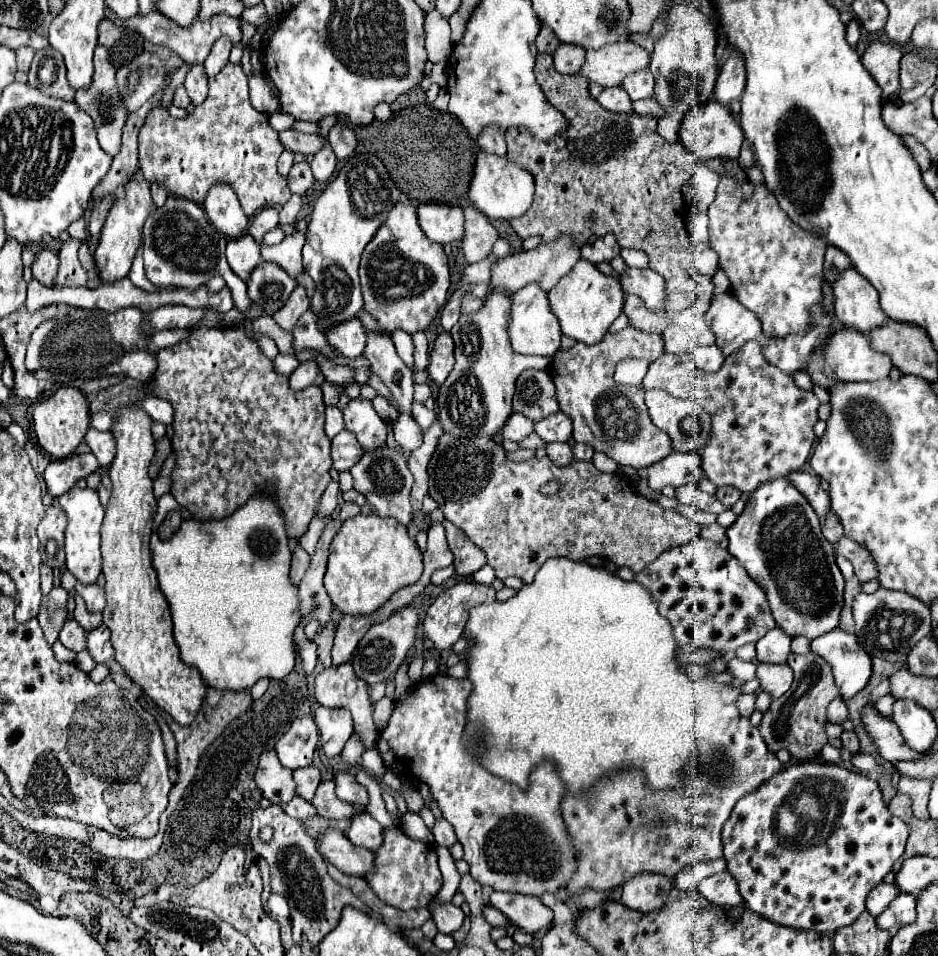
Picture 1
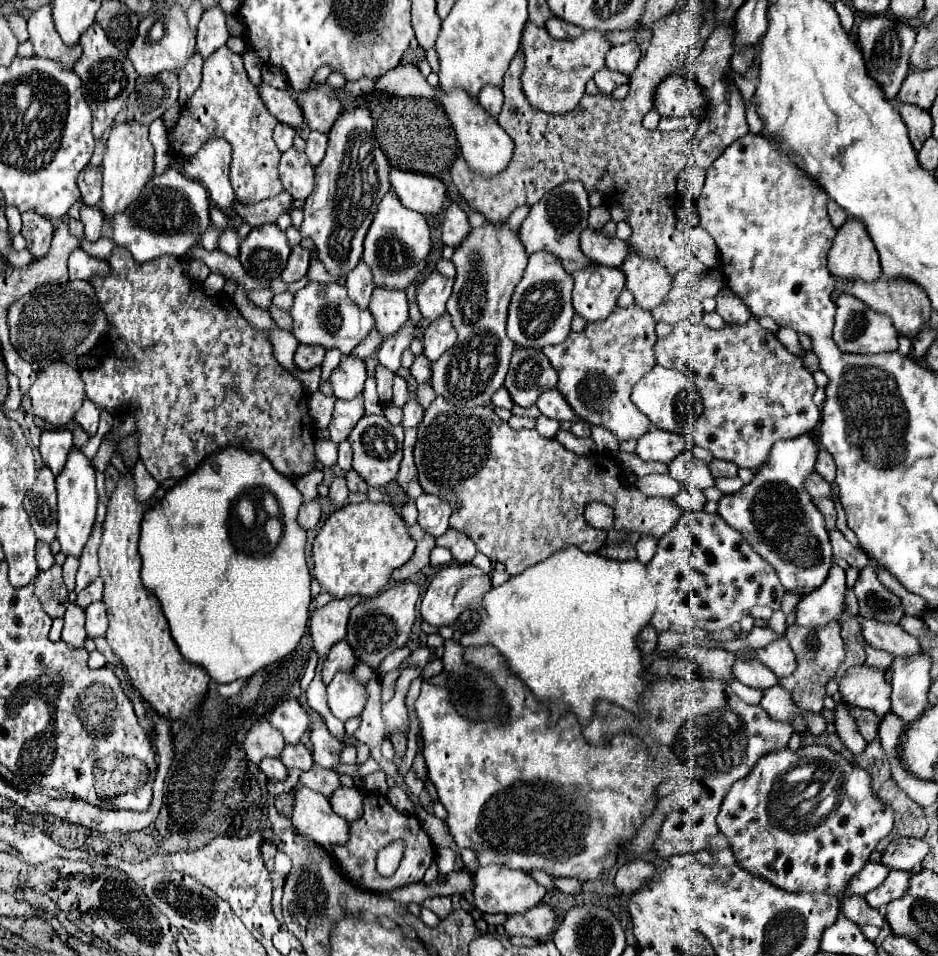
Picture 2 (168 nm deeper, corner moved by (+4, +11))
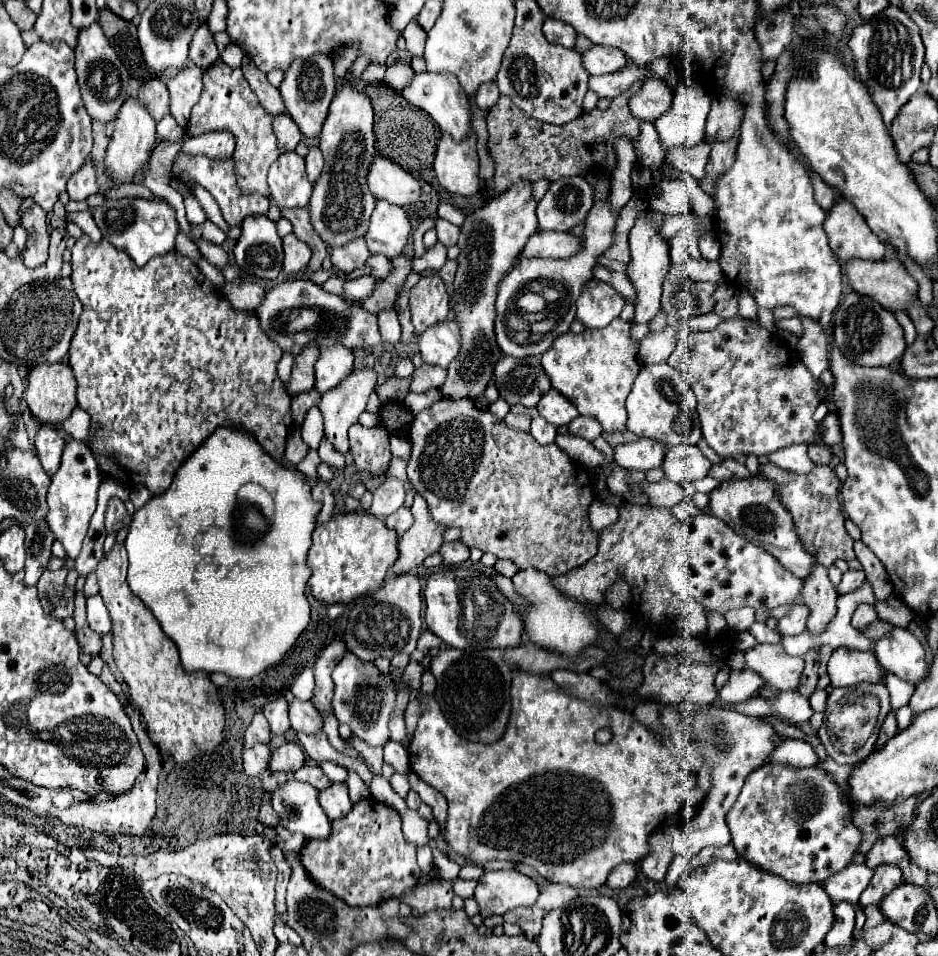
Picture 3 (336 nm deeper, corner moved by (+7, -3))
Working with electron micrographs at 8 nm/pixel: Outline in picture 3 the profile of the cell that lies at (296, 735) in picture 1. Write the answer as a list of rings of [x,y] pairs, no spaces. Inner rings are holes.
[[[278,698],[274,702],[270,702],[264,708],[264,716],[270,724],[270,730],[274,734],[286,736],[286,732],[290,730],[290,716],[288,716],[288,702],[284,698]]]

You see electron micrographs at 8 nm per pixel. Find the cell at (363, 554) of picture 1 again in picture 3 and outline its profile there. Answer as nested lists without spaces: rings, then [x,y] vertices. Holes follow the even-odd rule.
[[[360,510],[338,514],[312,534],[312,548],[306,560],[306,566],[312,570],[310,590],[324,604],[350,604],[384,584],[386,572],[394,566],[398,554],[398,536],[384,520]]]

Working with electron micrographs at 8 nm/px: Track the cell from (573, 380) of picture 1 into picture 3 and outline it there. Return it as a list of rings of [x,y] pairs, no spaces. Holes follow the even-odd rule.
[[[616,318],[602,330],[584,330],[582,334],[566,332],[542,356],[542,366],[552,388],[568,398],[578,414],[594,416],[604,432],[624,432],[628,424],[624,402],[642,368],[640,342],[632,338],[632,326],[632,322]]]

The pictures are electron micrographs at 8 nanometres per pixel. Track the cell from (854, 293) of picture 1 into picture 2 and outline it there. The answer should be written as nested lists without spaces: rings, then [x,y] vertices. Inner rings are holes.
[[[847,218],[845,224],[837,230],[829,250],[829,268],[835,276],[847,280],[875,280],[881,276],[877,248],[861,220]]]

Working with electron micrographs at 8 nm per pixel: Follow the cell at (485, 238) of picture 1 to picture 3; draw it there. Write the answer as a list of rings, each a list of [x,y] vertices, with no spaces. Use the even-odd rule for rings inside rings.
[[[438,218],[436,220],[436,232],[438,232],[438,242],[442,246],[450,248],[450,246],[456,244],[458,234],[460,234],[460,228],[454,226],[454,224],[450,224],[450,222],[446,222],[446,220],[442,220],[442,218]]]

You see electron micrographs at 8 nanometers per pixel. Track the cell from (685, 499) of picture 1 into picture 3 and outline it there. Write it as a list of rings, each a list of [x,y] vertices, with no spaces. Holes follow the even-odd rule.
[[[684,442],[678,446],[670,446],[662,462],[664,476],[676,484],[682,484],[686,480],[702,480],[704,476],[708,476],[710,466],[712,464],[702,456],[696,446]]]

